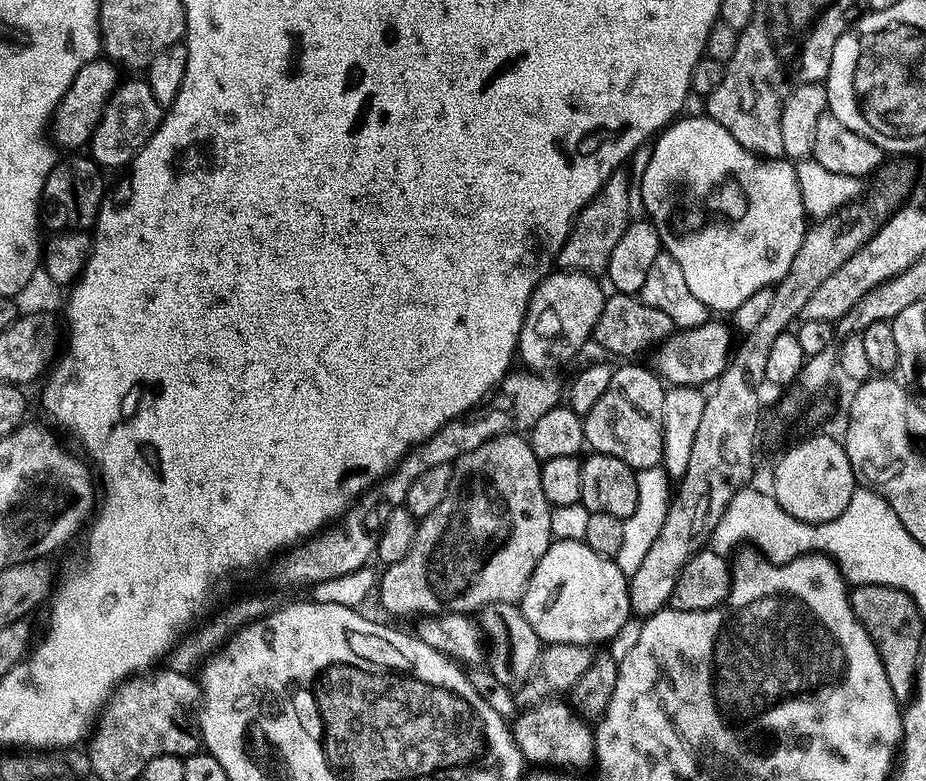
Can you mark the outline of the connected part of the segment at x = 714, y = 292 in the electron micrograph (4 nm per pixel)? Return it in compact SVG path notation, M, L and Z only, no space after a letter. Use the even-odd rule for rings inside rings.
M707 115L687 116L669 123L668 127L655 137L654 145L656 144L657 156L652 164L652 176L641 178L638 195L647 219L656 225L663 251L669 252L674 262L682 266L682 278L686 278L690 286L690 294L694 294L694 298L698 298L698 302L702 302L713 313L731 314L738 306L742 306L742 302L746 302L746 298L750 298L750 294L763 288L772 288L790 270L790 262L794 262L794 254L798 254L798 246L802 246L802 238L806 231L804 203L802 194L798 190L795 167L787 159L761 158L754 152L747 152L742 145L734 142L734 138L730 138L727 130L718 126L718 122L709 120Z

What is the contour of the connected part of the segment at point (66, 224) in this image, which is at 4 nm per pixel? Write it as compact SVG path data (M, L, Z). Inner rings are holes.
M68 154L65 156L68 156L65 160L64 157L57 159L56 165L50 170L42 197L42 220L47 227L48 224L52 227L53 233L91 229L96 223L100 204L106 195L105 173L91 155Z

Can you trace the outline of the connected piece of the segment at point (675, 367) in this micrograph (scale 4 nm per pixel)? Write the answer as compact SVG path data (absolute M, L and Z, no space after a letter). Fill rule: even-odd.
M710 318L706 323L693 328L673 331L672 335L660 343L654 352L654 371L661 381L672 386L699 389L711 385L728 369L728 361L734 351L734 332L727 323L724 325L720 320L723 319Z

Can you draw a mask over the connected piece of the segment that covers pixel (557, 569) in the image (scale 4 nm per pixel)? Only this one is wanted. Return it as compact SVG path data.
M553 539L546 554L542 554L538 566L534 566L534 574L528 579L524 595L518 601L518 607L524 613L526 622L534 626L541 641L548 644L570 642L596 645L603 640L614 639L627 626L628 616L630 617L632 612L628 582L629 577L624 575L624 571L618 567L613 557L594 554L594 550L590 550L590 546L583 540Z

